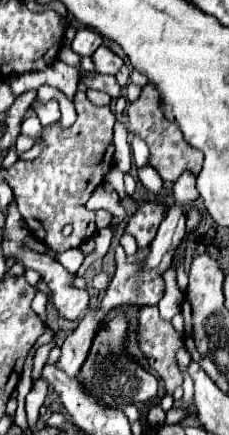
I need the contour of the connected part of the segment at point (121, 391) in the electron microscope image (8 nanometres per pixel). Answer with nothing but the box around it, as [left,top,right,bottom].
[80,316,158,408]

